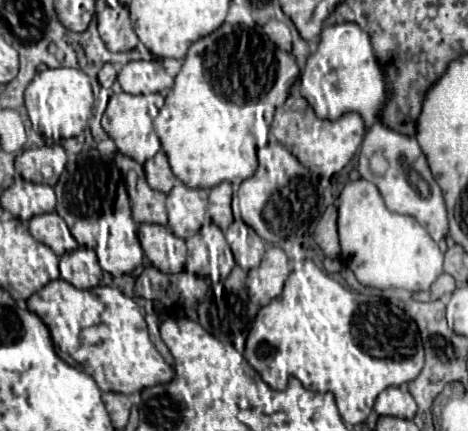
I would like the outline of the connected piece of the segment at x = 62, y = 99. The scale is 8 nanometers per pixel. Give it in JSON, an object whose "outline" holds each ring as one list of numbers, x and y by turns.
{"outline":[[44,68,36,74,36,78,28,84,24,94,26,110,32,122,32,128,42,134,50,144,60,144,63,139,72,138,82,134,86,128,92,106,94,106,94,94,90,86,90,78,76,68]]}

